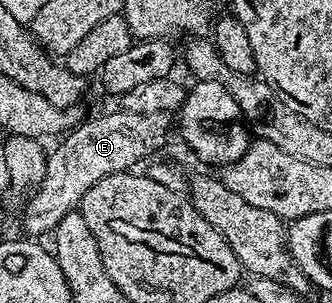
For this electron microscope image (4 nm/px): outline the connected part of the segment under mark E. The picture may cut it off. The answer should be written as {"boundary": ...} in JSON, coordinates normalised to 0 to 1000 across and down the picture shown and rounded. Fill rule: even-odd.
{"boundary":[[[346,363],[346,370],[319,370],[310,383],[283,383],[274,396],[259,396],[238,422],[232,416],[214,419],[172,465],[178,475],[163,492],[148,492],[127,604],[111,611],[108,630],[99,637],[105,647],[81,667],[78,703],[66,713],[66,739],[78,749],[75,776],[90,785],[127,785],[136,766],[139,776],[160,769],[181,719],[226,696],[244,677],[253,640],[265,640],[265,627],[277,627],[277,614],[289,614],[289,601],[301,601],[301,587],[325,587],[325,574],[395,564],[407,548],[416,548],[404,541],[422,538],[437,515],[482,498],[512,449],[512,396],[518,396],[518,383],[506,370],[398,376]]]}

